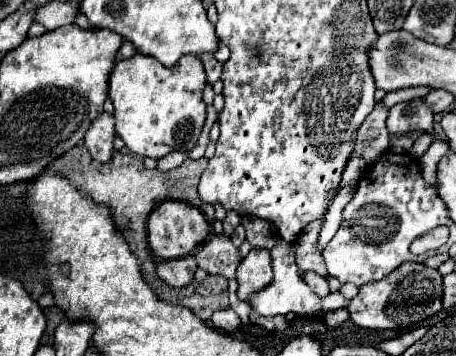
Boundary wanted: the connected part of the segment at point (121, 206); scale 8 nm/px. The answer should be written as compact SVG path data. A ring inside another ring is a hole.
M84 151L84 163L80 163L82 159L76 159L76 155L72 157L62 157L58 161L52 163L54 169L60 169L78 189L84 189L92 195L92 199L96 203L108 203L110 209L114 211L114 219L116 219L116 227L120 229L120 233L124 233L126 243L130 245L130 251L136 253L136 257L140 261L146 261L152 257L152 251L148 247L148 237L146 237L146 221L148 215L154 207L158 207L162 201L166 199L178 199L178 201L186 201L194 207L198 207L208 219L214 219L214 207L204 203L198 193L198 181L202 171L206 169L208 159L186 159L178 169L162 173L158 169L146 169L144 167L144 159L132 153L114 153L112 157L114 161L110 161L108 165L102 165L94 159L88 157L88 153Z

